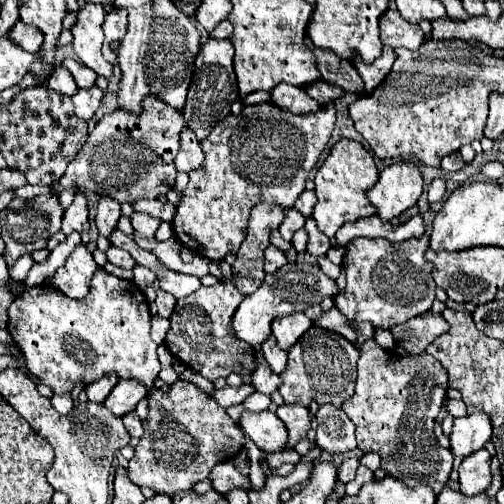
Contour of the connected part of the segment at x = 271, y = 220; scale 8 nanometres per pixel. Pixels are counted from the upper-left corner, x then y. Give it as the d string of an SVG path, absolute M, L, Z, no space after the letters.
M258 204L250 214L248 236L236 252L232 282L242 294L254 292L264 280L264 250L270 244L270 232L280 228L284 208L278 204Z

